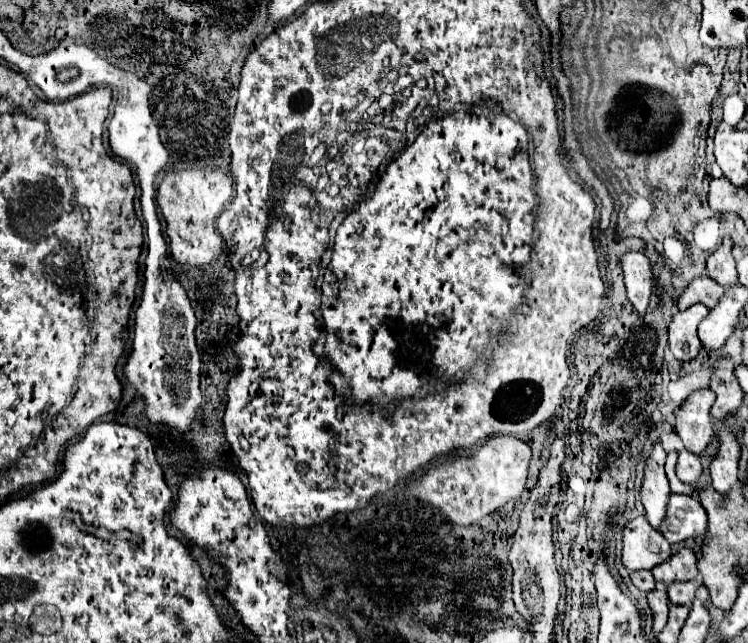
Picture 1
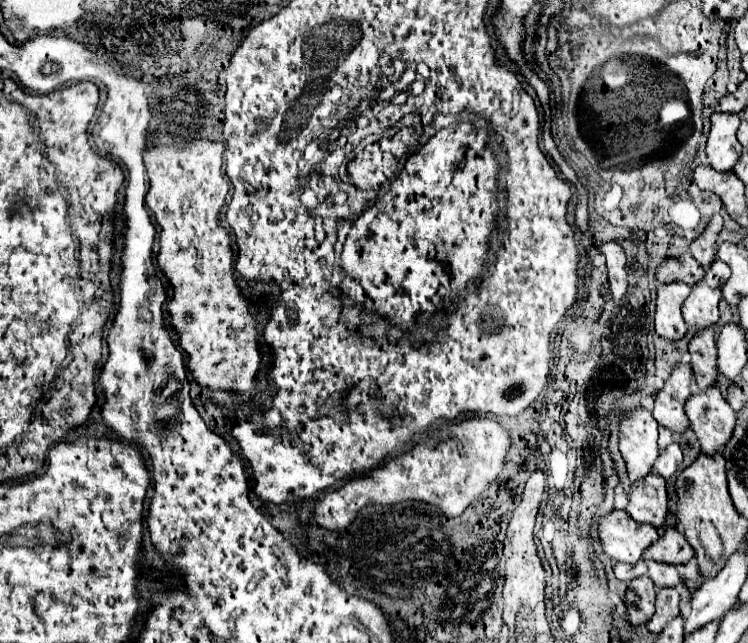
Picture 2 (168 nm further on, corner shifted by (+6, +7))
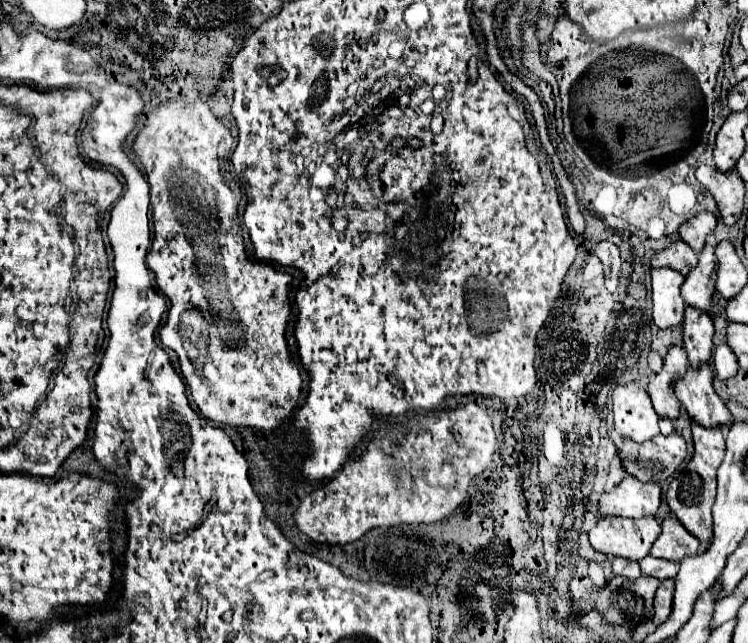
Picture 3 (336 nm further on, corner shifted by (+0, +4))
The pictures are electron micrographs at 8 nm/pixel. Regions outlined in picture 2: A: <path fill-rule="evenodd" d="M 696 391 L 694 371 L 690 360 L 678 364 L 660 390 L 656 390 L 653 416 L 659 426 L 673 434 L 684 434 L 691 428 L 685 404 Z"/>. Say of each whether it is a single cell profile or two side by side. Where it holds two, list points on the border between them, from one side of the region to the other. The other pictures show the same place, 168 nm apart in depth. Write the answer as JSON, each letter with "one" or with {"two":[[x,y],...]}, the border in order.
{"A":"one"}

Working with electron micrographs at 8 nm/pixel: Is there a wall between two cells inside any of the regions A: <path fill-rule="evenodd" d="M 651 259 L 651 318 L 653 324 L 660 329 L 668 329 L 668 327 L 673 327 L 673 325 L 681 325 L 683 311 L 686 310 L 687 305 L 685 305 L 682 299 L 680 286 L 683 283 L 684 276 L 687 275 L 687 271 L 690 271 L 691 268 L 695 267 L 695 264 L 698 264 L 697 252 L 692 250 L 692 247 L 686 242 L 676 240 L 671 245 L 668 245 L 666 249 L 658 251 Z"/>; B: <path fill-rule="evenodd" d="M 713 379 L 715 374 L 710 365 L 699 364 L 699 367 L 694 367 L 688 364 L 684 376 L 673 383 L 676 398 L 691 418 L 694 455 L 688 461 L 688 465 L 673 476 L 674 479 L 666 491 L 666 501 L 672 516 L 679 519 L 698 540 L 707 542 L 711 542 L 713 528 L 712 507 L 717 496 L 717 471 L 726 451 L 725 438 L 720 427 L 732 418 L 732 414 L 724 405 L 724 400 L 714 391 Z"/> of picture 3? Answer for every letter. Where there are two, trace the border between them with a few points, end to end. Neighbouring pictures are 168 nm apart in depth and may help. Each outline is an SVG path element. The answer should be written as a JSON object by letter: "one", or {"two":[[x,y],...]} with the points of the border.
{"A":{"two":[[652,268],[669,266],[683,276]]},"B":{"two":[[691,420],[696,421],[702,426],[717,426],[719,428]]}}

